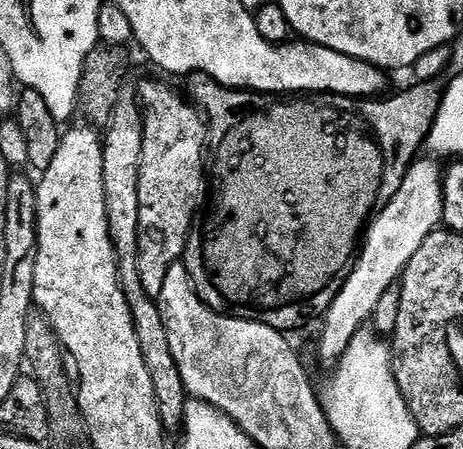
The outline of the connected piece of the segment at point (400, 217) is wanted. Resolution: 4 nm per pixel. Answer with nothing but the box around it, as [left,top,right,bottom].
[320,156,444,364]

